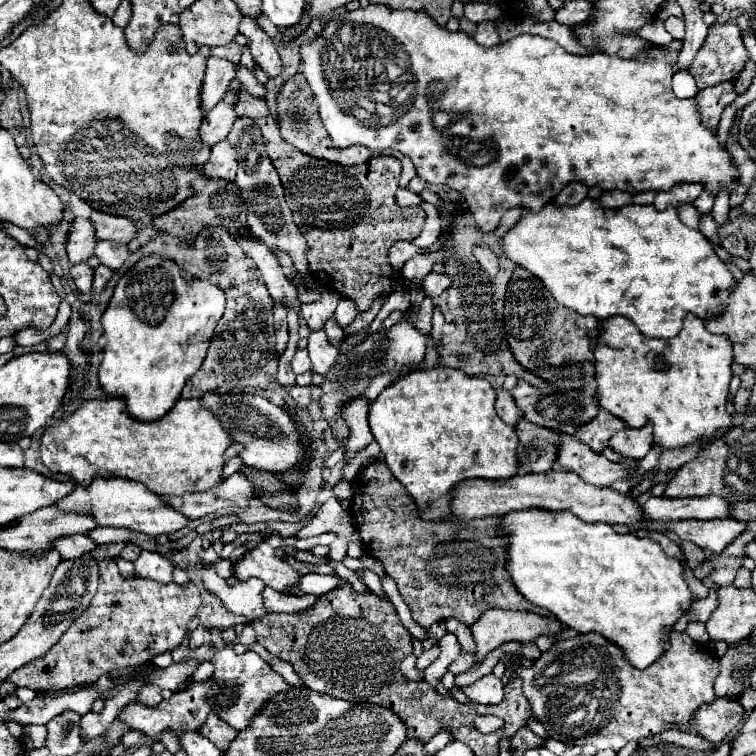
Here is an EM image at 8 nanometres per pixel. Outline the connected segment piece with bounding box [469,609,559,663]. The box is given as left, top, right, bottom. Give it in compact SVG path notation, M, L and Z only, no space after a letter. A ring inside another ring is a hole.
M487 609L469 629L477 647L473 655L481 663L491 649L507 641L535 641L539 635L557 633L559 623L525 611Z

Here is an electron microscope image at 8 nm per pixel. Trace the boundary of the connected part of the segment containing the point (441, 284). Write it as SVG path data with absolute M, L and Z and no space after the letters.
M429 273L423 281L421 281L421 289L425 295L431 297L439 297L447 287L451 285L451 279L443 273Z

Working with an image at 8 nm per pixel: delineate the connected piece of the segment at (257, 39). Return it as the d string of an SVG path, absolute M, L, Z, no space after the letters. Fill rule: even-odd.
M243 15L241 23L239 23L239 31L249 39L251 55L263 67L263 71L269 77L279 75L281 73L281 59L279 59L277 47L271 41L271 37L259 27L259 23L253 17Z

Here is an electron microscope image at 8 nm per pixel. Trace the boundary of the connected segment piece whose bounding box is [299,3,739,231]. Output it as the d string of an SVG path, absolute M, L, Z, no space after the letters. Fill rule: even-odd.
M371 3L365 9L349 11L349 23L345 23L343 17L331 17L323 31L301 45L301 63L299 71L305 75L305 79L311 85L311 91L319 105L321 121L333 139L335 147L351 147L351 145L363 145L371 151L385 151L395 149L407 155L417 175L423 177L427 183L433 185L447 185L461 193L461 197L467 201L471 213L475 215L477 225L481 231L495 231L503 213L511 207L531 207L533 211L539 211L547 201L555 199L555 195L571 181L581 181L587 187L601 187L601 189L621 189L629 193L639 191L667 191L679 181L701 181L705 189L717 193L719 187L731 187L731 183L739 177L739 171L733 163L733 157L721 149L717 135L703 127L697 109L695 99L677 99L671 89L671 77L673 67L663 61L629 61L629 59L617 59L605 53L593 53L593 55L573 55L567 53L559 43L537 37L537 35L519 35L511 41L497 43L495 47L479 45L469 33L465 31L449 31L447 27L437 25L425 11L399 11L391 9L383 3ZM389 67L399 69L401 73L397 77L389 75Z

